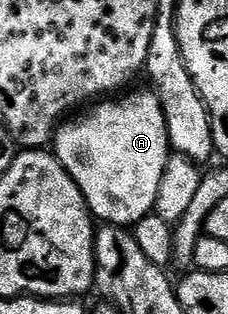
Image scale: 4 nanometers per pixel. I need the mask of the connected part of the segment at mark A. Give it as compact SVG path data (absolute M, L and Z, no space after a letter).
M146 88L128 94L121 96L126 98L98 101L89 108L94 110L86 109L86 114L74 122L62 121L55 131L51 146L65 171L72 176L75 184L83 192L85 203L89 205L89 212L94 219L111 226L132 228L139 220L154 213L159 196L159 184L163 180L165 166L171 157L171 147L163 108L156 93Z

